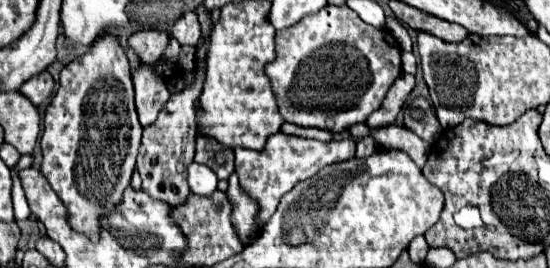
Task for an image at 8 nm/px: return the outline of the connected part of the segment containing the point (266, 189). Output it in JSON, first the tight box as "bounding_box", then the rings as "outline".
{"bounding_box":[235,132,355,224],"outline":[[[277,132],[267,140],[263,152],[251,148],[235,148],[235,172],[239,176],[243,190],[259,202],[259,222],[265,224],[277,210],[281,196],[287,194],[297,182],[311,178],[313,174],[317,174],[317,170],[321,170],[327,164],[343,162],[353,156],[355,156],[355,140],[347,136],[331,142],[319,142]]]}

